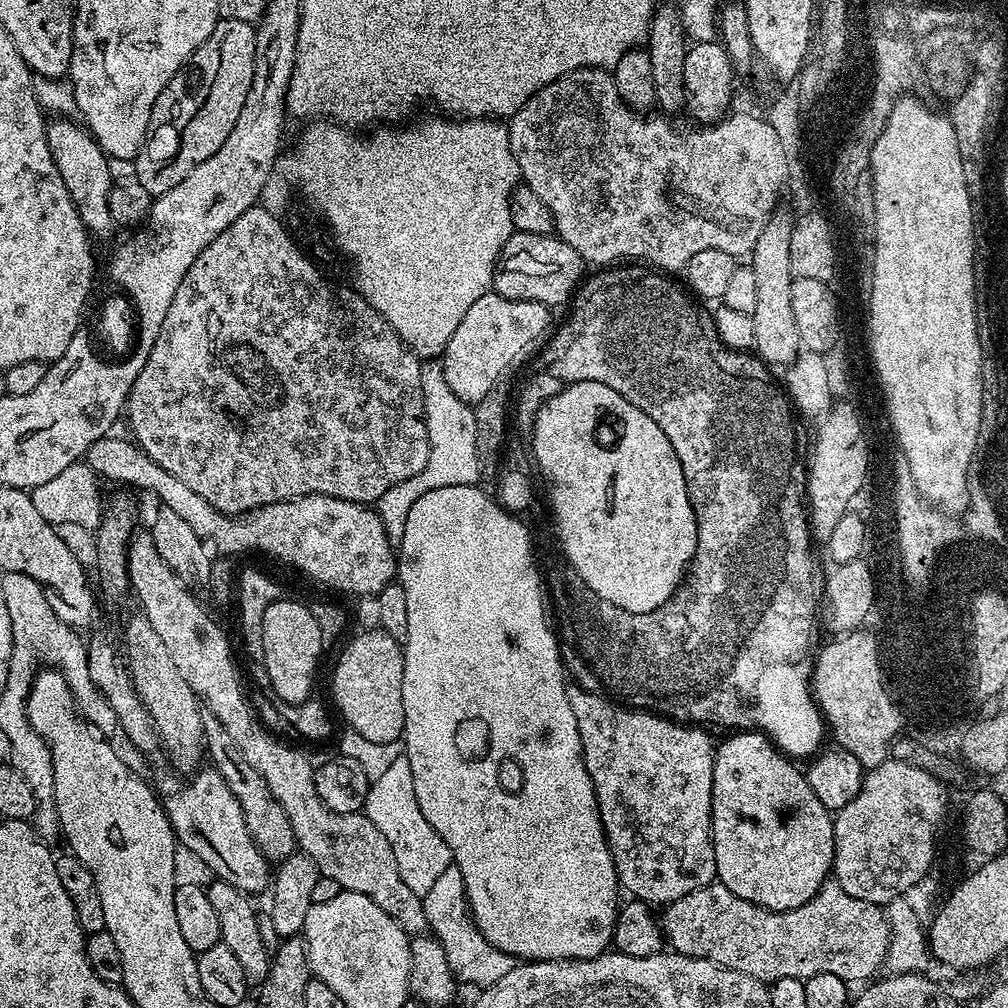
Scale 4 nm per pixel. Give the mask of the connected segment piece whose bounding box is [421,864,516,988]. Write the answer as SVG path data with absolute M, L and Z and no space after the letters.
M454 864L433 883L432 889L428 890L421 900L429 931L442 942L450 970L461 985L470 984L478 986L477 988L485 988L510 972L516 963L515 957L486 942L485 936L477 930L471 912L468 911L462 874Z

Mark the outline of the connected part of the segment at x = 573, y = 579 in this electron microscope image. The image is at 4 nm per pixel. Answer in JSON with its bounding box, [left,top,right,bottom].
[540,266,826,757]

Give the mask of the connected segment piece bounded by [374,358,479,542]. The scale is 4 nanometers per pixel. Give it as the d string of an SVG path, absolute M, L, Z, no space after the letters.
M428 358L422 364L422 398L424 399L424 417L426 432L430 438L430 458L426 458L426 466L414 478L406 478L406 482L398 482L398 486L390 486L386 494L377 500L374 507L382 518L382 526L386 526L386 534L394 542L400 541L406 534L406 518L410 509L422 494L430 494L430 490L438 490L442 486L455 484L474 484L479 482L479 458L475 442L475 410L473 405L462 402L450 385L446 383L441 361Z

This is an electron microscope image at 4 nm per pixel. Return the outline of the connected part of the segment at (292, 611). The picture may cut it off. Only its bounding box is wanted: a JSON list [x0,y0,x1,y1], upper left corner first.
[262,598,326,704]

